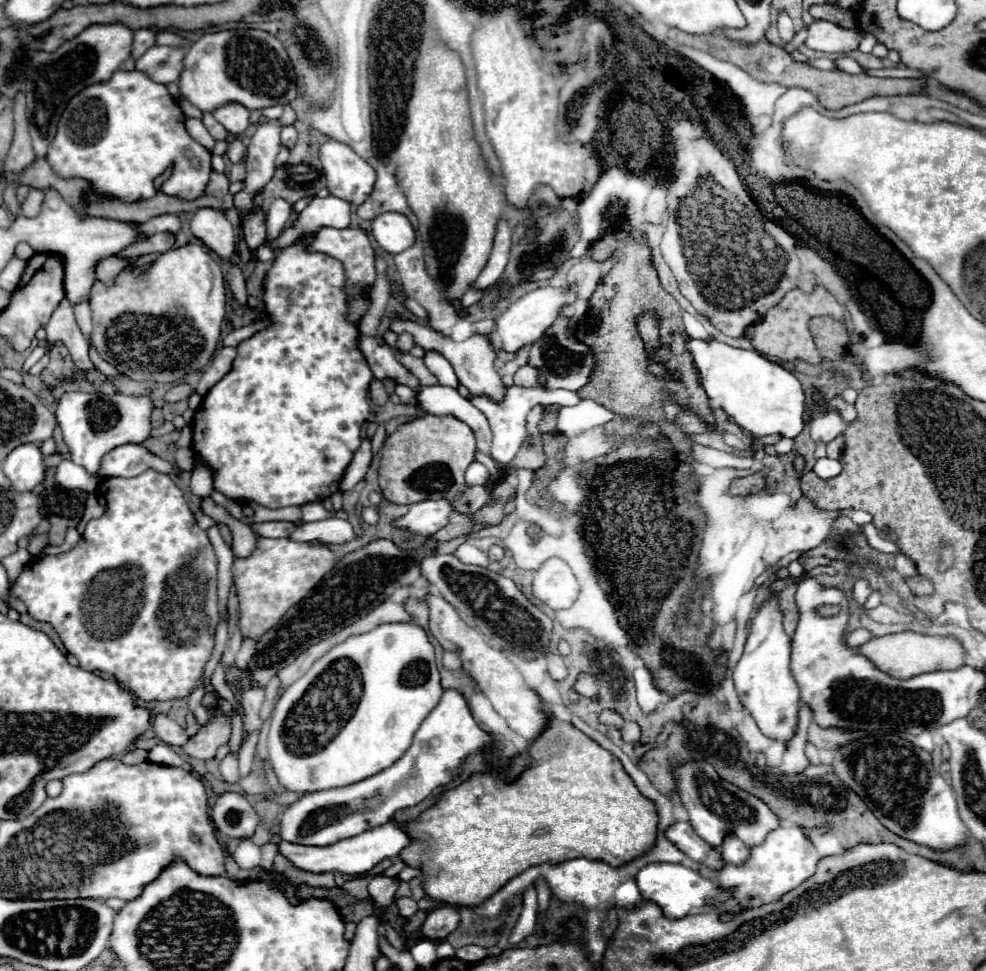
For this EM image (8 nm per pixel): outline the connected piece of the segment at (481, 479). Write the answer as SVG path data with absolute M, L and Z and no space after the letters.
M472 463L466 471L466 483L468 485L486 485L490 481L490 473L482 463Z

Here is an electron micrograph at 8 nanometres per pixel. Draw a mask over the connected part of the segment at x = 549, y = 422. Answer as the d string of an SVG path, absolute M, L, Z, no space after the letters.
M548 405L548 409L546 409L544 415L542 415L542 421L538 423L540 433L552 433L552 431L556 431L558 413L560 413L560 407L558 407L558 405Z

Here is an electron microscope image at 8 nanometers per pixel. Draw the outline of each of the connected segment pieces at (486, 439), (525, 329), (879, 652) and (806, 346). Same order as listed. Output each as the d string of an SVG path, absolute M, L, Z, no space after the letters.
M444 385L424 387L420 391L420 409L432 415L454 415L456 419L468 423L476 435L476 445L482 453L490 451L492 431L486 417L456 389Z
M540 287L534 289L530 293L526 293L524 297L512 301L498 317L496 321L496 335L502 341L502 349L508 353L516 353L518 349L522 349L524 345L532 345L534 341L538 341L542 337L542 333L556 321L558 317L558 309L564 307L566 303L574 301L576 297L576 289L554 289L554 287Z
M910 631L874 637L862 647L858 647L858 653L866 655L866 659L870 659L874 667L878 667L880 671L894 675L894 679L910 679L914 675L932 673L932 671L948 671L948 669L958 669L964 665L964 649L954 637L930 637L930 635L918 635Z
M816 287L812 293L804 293L802 289L794 289L790 291L776 307L772 307L762 323L756 323L754 329L754 339L752 345L758 353L766 355L766 357L776 357L780 361L794 361L794 359L802 359L810 365L818 365L822 363L816 345L812 341L812 335L808 331L808 321L816 315L828 315L832 319L844 321L844 313L842 313L842 305L836 301L836 297L826 291L826 287Z

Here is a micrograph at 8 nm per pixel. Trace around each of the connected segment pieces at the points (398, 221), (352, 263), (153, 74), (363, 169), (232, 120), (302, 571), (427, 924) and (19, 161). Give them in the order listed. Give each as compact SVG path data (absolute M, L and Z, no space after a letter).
M382 213L372 221L372 235L386 253L402 253L416 243L416 231L406 215Z
M320 227L318 231L308 233L306 237L310 237L308 249L310 251L318 251L318 253L326 253L334 259L338 259L344 265L346 271L346 285L344 291L348 295L348 313L346 319L352 325L358 325L360 319L368 313L370 309L370 289L376 281L376 267L374 267L374 251L372 245L368 241L368 235L362 233L360 229L332 229L332 227Z
M154 45L140 59L136 59L136 71L146 73L156 83L168 85L172 81L178 81L184 55L186 55L184 47Z
M324 143L320 147L320 161L328 179L330 195L356 205L362 205L372 195L376 183L374 167L344 143Z
M226 103L218 107L212 115L218 123L224 125L230 135L242 135L250 127L250 111L240 103Z
M256 537L256 549L252 551L252 555L248 557L234 557L232 563L232 579L234 579L234 589L238 595L238 605L240 605L240 631L244 639L260 639L266 631L270 631L270 627L274 627L274 623L278 623L278 619L282 619L282 615L298 601L302 601L322 579L322 575L326 575L326 571L330 571L330 567L334 567L336 563L336 555L322 543L298 543L292 541L288 537L284 539L266 539L266 537Z
M438 907L434 911L428 913L422 929L420 929L420 935L424 939L432 939L432 941L442 941L446 939L456 927L458 927L458 921L460 921L460 915L458 915L458 909L454 907Z
M16 93L14 97L14 143L6 157L8 171L22 171L26 165L30 165L36 159L32 151L30 135L28 135L28 121L26 121L24 109L26 109L24 95Z

